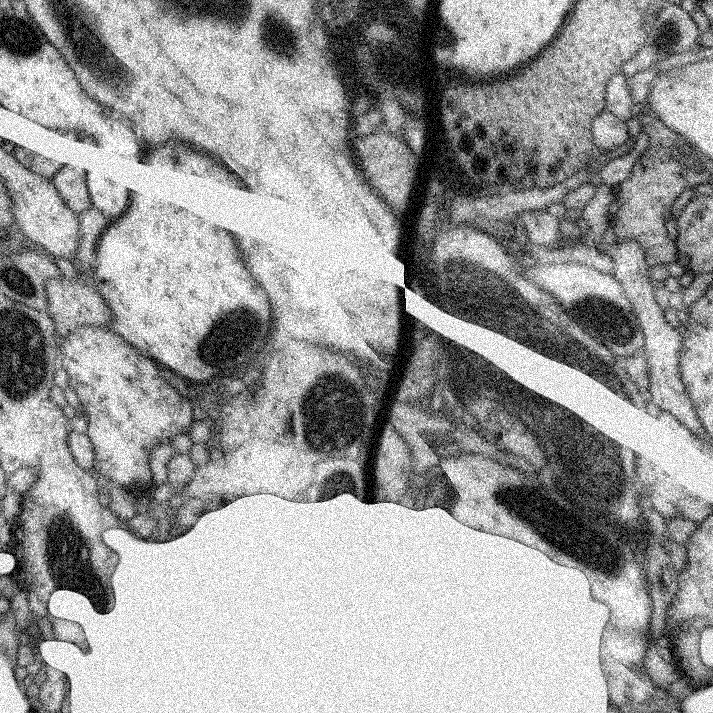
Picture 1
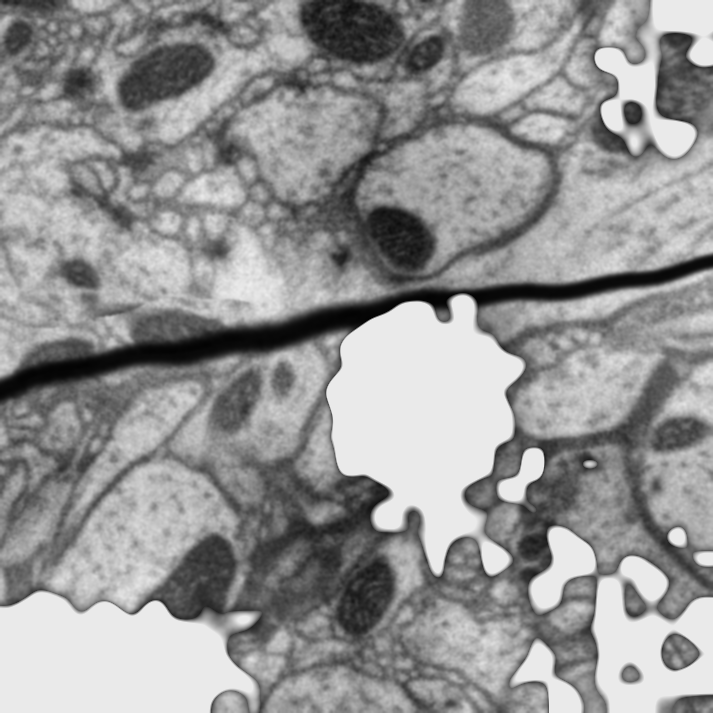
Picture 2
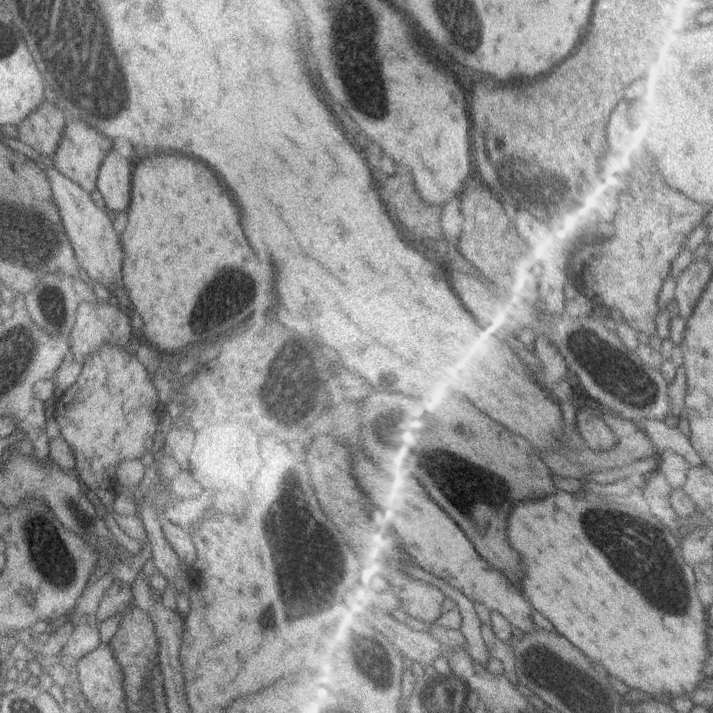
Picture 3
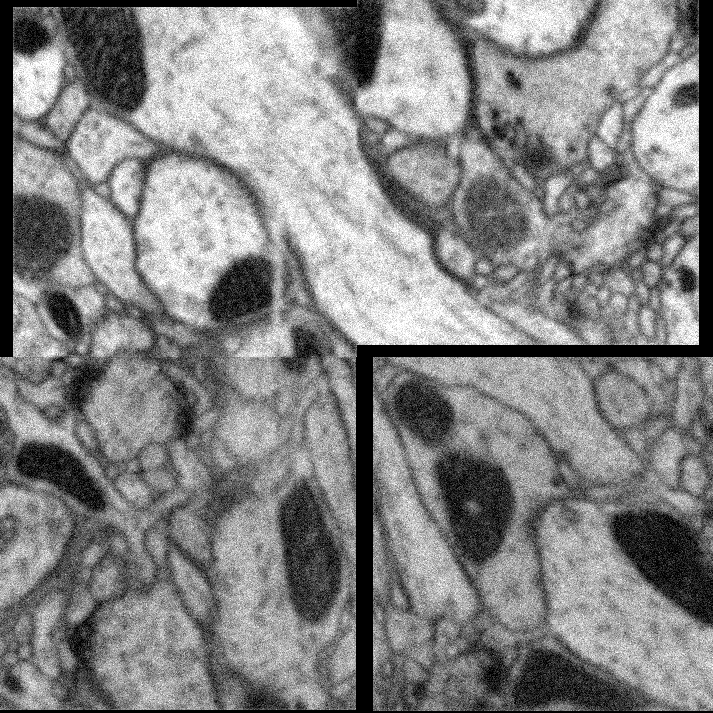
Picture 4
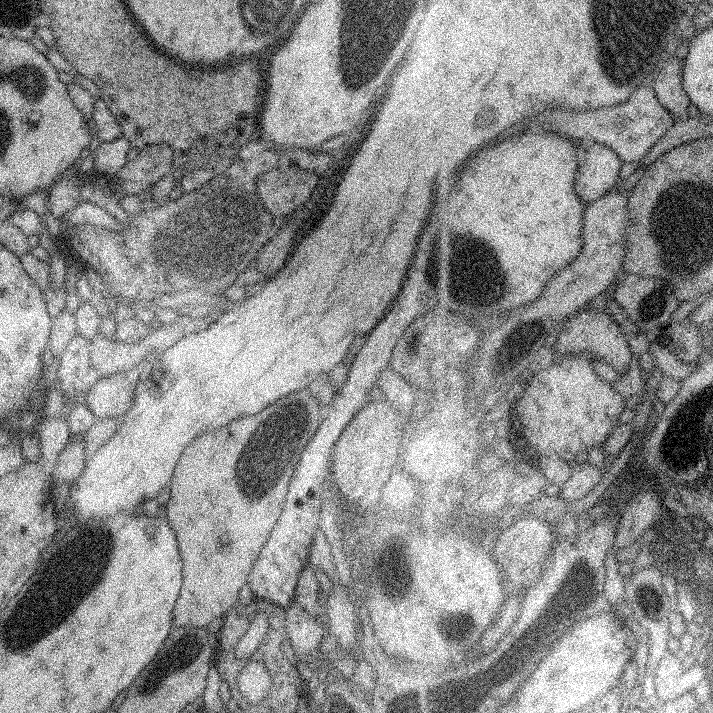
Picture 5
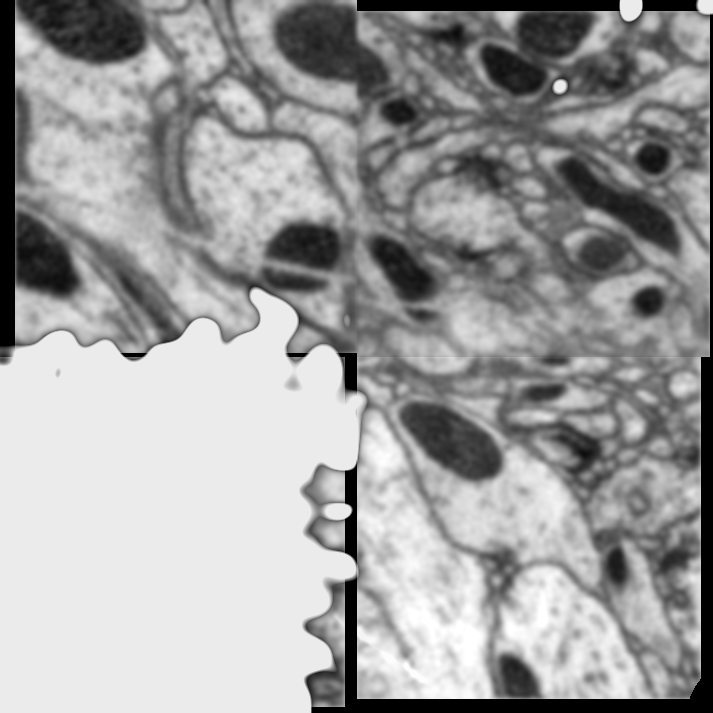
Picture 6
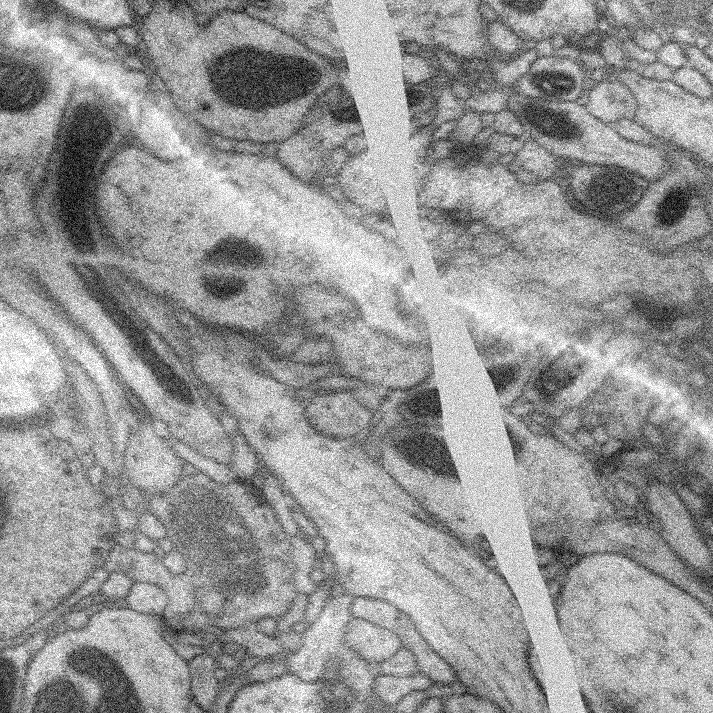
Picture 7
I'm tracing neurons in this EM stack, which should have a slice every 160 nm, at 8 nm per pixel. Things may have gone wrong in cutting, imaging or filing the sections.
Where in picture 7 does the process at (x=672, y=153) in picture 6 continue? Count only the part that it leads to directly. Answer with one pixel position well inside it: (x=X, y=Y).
(x=609, y=101)

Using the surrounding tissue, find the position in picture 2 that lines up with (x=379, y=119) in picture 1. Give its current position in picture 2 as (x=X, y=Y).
(x=566, y=337)

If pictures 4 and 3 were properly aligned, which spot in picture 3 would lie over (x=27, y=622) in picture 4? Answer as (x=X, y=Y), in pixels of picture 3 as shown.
(x=41, y=650)

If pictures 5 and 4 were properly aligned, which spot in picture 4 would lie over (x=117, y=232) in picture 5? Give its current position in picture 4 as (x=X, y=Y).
(x=586, y=228)

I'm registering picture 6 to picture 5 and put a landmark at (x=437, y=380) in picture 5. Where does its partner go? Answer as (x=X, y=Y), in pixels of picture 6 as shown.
(x=393, y=307)

